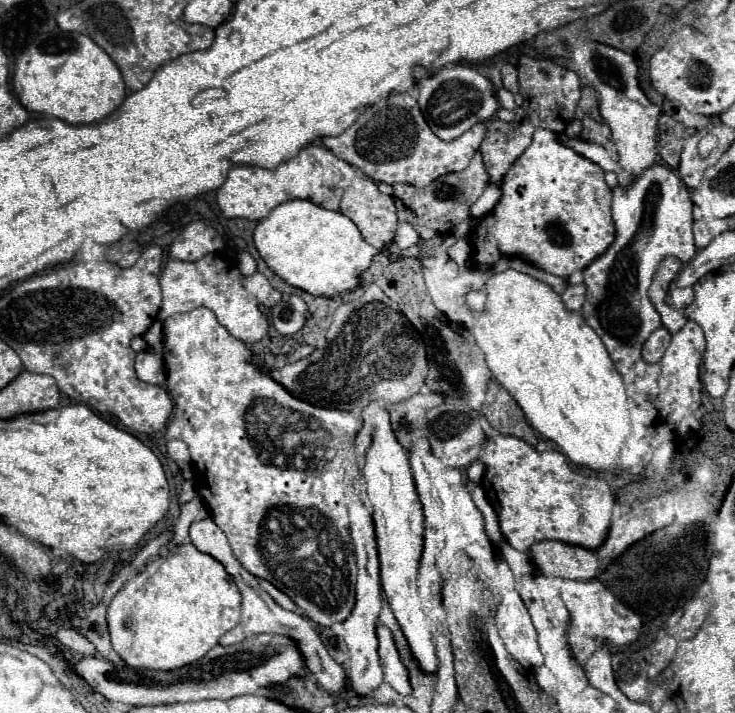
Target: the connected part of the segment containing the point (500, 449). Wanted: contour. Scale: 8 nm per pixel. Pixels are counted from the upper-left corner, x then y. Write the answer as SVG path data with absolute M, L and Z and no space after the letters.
M502 434L490 436L486 444L482 446L478 458L484 464L482 480L488 480L490 484L488 486L490 496L492 496L490 502L496 508L502 534L516 550L526 552L528 542L536 542L542 538L560 540L560 542L590 548L590 550L596 550L602 546L610 530L610 516L612 516L612 506L614 506L612 492L604 480L588 478L584 473L572 467L569 461L566 462L566 458L560 452L548 450L548 452L538 454L532 446L528 446L524 440L514 438L514 436L502 436Z

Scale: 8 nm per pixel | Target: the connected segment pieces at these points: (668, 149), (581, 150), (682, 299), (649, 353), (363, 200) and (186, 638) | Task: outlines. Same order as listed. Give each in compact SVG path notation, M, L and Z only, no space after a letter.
M662 114L658 120L658 154L670 166L678 168L680 154L684 140L694 134L694 128L686 128L684 124L676 122L672 116Z
M562 132L562 134L558 136L558 142L564 144L564 146L568 146L568 148L572 148L574 152L578 152L578 154L584 156L584 158L588 158L590 162L598 164L602 170L614 172L614 174L618 176L618 180L620 180L622 186L628 186L628 184L632 182L632 180L626 176L626 172L620 168L620 164L610 156L610 152L608 152L606 148L602 148L600 144L584 142L584 140L576 138L576 136L568 136L566 132Z
M688 286L688 288L674 288L670 292L670 302L678 308L678 310L684 310L686 306L690 306L694 302L694 290Z
M660 326L658 330L654 330L654 334L648 338L646 346L644 346L644 358L648 362L658 362L662 358L662 352L668 348L670 344L670 332Z
M358 176L346 190L344 198L342 198L342 208L340 212L350 218L360 234L362 234L362 240L366 244L370 244L372 248L380 250L382 244L390 242L396 234L396 228L398 228L398 220L396 220L396 210L394 210L394 204L392 204L392 198L390 196L384 196L378 192L376 184L372 180L368 180L366 176Z
M192 544L176 546L166 556L156 558L140 574L136 574L108 606L108 630L116 654L130 668L174 670L200 660L214 648L224 632L240 622L240 592L230 576L212 556L198 552Z

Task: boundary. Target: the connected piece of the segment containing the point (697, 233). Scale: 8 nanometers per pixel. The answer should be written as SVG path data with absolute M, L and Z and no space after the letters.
M702 220L694 222L694 240L696 240L696 246L698 246L698 248L706 248L712 238L714 238L714 236L710 234L706 222L702 222Z

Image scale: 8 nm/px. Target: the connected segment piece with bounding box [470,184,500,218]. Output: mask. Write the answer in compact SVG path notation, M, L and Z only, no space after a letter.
M488 184L488 186L484 188L482 196L470 206L470 216L472 216L472 218L480 218L480 216L486 214L488 210L492 210L494 204L496 204L496 200L498 200L498 196L500 196L500 188L498 188L496 184Z

